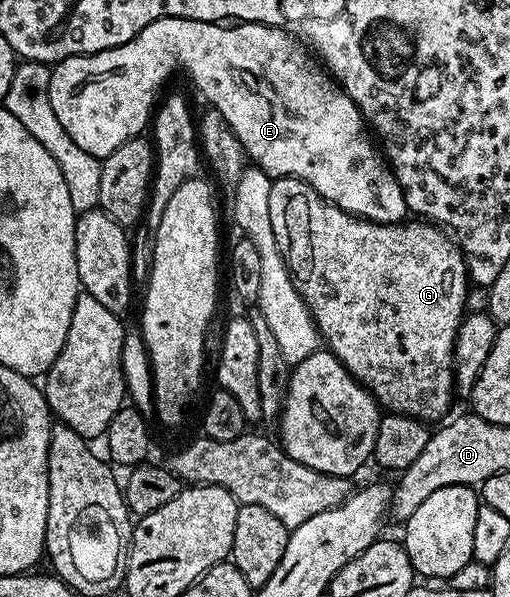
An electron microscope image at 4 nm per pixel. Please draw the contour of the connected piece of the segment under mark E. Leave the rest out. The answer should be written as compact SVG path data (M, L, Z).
M179 17L157 19L123 45L94 55L72 55L52 64L51 109L55 109L55 117L59 117L63 129L67 129L79 149L104 157L115 153L123 141L138 138L144 132L141 130L150 126L157 90L172 77L173 70L185 70L209 102L206 104L227 117L227 125L231 125L235 137L239 137L246 156L266 175L302 179L328 203L372 223L402 222L407 215L405 194L370 132L361 131L361 110L344 87L322 70L306 44L292 39L285 30L284 26L268 27L258 23L222 25Z

